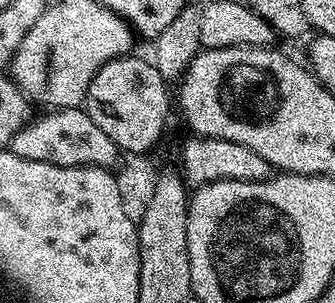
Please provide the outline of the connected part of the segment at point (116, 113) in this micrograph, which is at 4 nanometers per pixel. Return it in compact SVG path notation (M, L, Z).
M130 54L107 62L97 71L85 91L83 107L95 126L99 126L122 153L145 154L160 142L165 132L165 123L169 120L169 88L153 62Z

